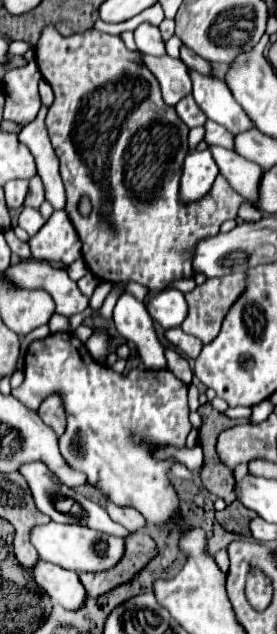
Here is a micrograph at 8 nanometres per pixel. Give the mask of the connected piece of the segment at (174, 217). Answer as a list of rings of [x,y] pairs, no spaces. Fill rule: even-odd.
[[[45,27],[43,33],[41,33],[41,39],[39,39],[39,45],[35,49],[35,59],[37,59],[37,65],[39,65],[39,71],[43,75],[43,79],[51,85],[53,93],[55,93],[55,101],[51,105],[51,111],[45,119],[45,125],[47,125],[47,131],[49,131],[49,139],[51,139],[51,145],[59,157],[59,163],[61,163],[61,177],[63,177],[63,183],[65,183],[65,189],[67,189],[67,213],[69,217],[73,217],[73,225],[77,225],[77,233],[81,233],[81,241],[83,241],[83,259],[87,263],[87,267],[93,271],[95,277],[103,279],[103,281],[109,281],[109,283],[123,283],[123,281],[135,281],[135,283],[141,283],[149,289],[149,297],[143,301],[145,305],[149,305],[151,297],[157,295],[159,291],[167,289],[169,283],[173,281],[179,281],[179,279],[191,279],[193,277],[193,269],[189,265],[189,257],[181,257],[181,249],[189,249],[189,245],[195,245],[201,237],[207,237],[207,235],[213,235],[213,233],[219,233],[219,227],[223,221],[227,219],[235,219],[237,217],[237,209],[239,205],[243,203],[243,197],[237,195],[229,183],[225,181],[223,175],[219,175],[211,187],[211,191],[197,199],[197,201],[191,201],[191,203],[181,203],[179,201],[179,183],[181,183],[181,165],[183,165],[183,159],[187,157],[187,151],[189,151],[189,143],[187,143],[187,135],[189,135],[189,127],[179,119],[177,111],[169,105],[165,105],[163,97],[161,97],[161,89],[159,89],[159,81],[157,77],[147,69],[147,65],[141,61],[141,53],[139,51],[129,51],[123,41],[117,37],[117,35],[107,35],[103,31],[97,31],[97,29],[91,29],[91,31],[85,31],[85,33],[77,33],[77,35],[61,35],[55,27]],[[87,197],[91,201],[91,213],[89,215],[81,215],[79,211],[79,203],[81,199]]]

